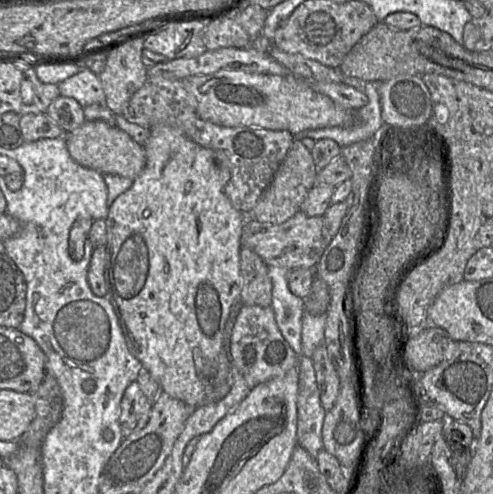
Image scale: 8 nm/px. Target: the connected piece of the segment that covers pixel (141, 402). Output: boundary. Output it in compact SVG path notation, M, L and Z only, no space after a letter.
M132 382L121 399L119 423L124 438L143 429L149 421L152 403L143 394L138 383Z

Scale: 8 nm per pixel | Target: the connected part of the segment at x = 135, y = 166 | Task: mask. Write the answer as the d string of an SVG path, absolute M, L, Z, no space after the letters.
M85 121L74 131L65 134L64 139L76 163L100 174L114 174L134 180L146 163L144 147L118 127L109 126L104 121Z

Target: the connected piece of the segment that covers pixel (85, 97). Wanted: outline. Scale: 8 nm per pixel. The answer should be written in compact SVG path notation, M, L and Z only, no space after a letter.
M87 68L57 84L60 95L75 99L83 108L105 105L105 94L99 76Z

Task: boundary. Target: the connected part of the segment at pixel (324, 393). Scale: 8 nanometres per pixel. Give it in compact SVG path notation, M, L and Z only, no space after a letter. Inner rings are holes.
M324 343L315 349L312 361L321 405L327 412L334 406L338 397L340 380Z

